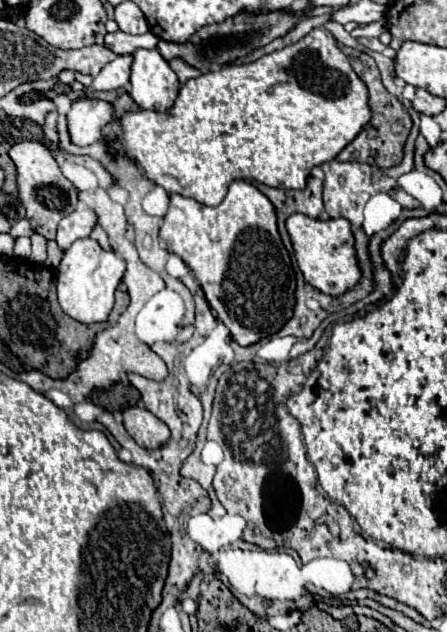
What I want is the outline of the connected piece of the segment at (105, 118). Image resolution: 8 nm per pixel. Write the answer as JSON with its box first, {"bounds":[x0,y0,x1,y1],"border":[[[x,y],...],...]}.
{"bounds":[67,99,115,145],"border":[[[101,99],[77,101],[67,113],[69,133],[75,145],[91,145],[103,137],[103,127],[113,121],[115,109],[111,103]]]}

